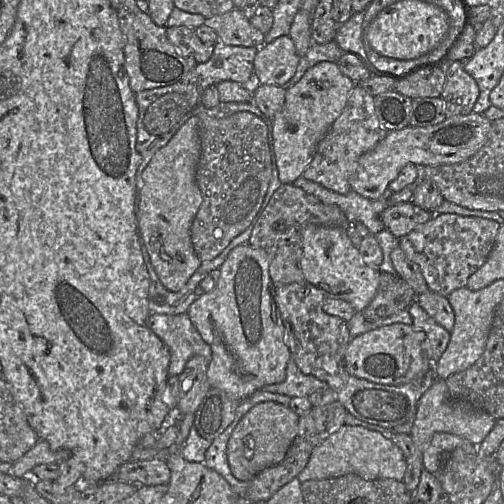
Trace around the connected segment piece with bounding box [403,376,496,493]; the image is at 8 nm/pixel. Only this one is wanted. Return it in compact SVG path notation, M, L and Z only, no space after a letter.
M437 376L437 379L425 391L418 403L416 418L410 435L415 445L415 452L406 459L407 470L403 478L405 487L411 493L414 493L418 487L421 472L424 468L423 453L429 446L435 433L448 432L455 434L479 446L495 423L496 419L487 412L452 399L445 380Z

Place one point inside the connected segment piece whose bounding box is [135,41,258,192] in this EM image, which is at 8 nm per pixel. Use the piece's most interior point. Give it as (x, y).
(162, 111)

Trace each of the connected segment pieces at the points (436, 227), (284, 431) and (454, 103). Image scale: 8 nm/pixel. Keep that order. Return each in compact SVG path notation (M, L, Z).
M433 213L427 222L398 238L397 245L409 260L420 266L429 289L447 297L452 291L465 287L469 277L485 263L500 226L489 218Z
M264 402L252 407L233 430L227 444L227 459L232 474L240 481L250 481L286 456L299 428L299 416L289 406Z
M445 61L438 65L446 75L441 94L446 118L456 115L468 115L472 112L479 96L479 87L472 76L459 61Z

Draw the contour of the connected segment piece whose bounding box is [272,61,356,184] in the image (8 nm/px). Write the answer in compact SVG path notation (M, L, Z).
M323 61L309 68L294 86L286 90L284 106L273 119L272 128L275 161L281 184L291 184L303 174L312 161L318 144L343 111L355 84L341 73L336 62Z

